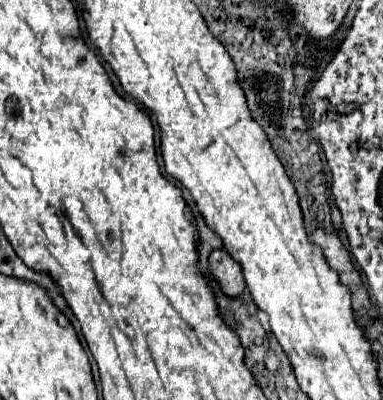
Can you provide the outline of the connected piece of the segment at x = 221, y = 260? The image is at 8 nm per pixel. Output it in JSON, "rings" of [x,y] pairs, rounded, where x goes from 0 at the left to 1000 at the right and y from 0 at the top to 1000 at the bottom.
{"rings":[[[559,625],[543,645],[543,660],[548,660],[548,680],[554,680],[569,720],[595,745],[621,745],[642,710],[637,710],[627,665],[601,645],[601,635],[585,625]]]}

